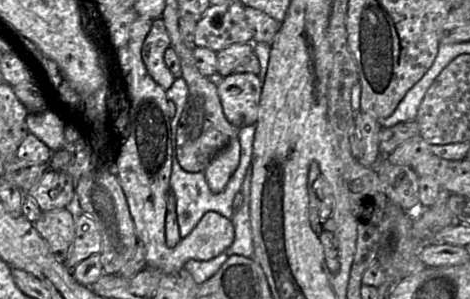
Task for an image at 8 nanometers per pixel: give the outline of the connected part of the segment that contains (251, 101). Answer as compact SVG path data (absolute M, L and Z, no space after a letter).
M253 73L230 74L217 85L223 112L230 124L241 129L257 123L262 85Z

